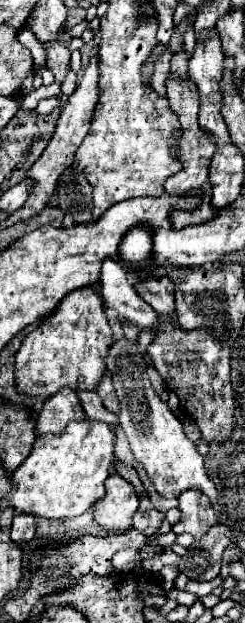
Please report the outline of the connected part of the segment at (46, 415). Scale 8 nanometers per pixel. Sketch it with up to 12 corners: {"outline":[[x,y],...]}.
{"outline":[[59,390],[49,398],[35,432],[61,434],[85,410],[75,390]]}

